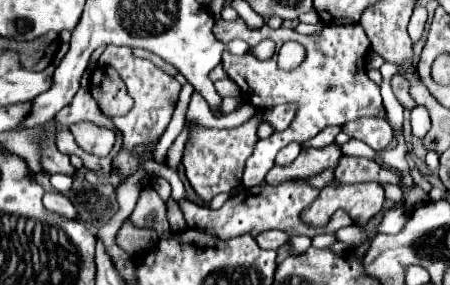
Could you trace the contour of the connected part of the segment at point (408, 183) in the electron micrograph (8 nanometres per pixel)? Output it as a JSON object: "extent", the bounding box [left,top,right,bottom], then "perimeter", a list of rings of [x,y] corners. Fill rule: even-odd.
{"extent":[380,134,414,190],"perimeter":[[[397,134],[397,136],[395,136],[395,140],[397,140],[397,147],[389,149],[386,154],[384,154],[383,151],[381,153],[380,160],[384,165],[400,171],[400,188],[403,190],[403,188],[414,186],[414,182],[409,172],[409,165],[406,161],[408,150],[407,146],[405,145],[403,134]]]}

